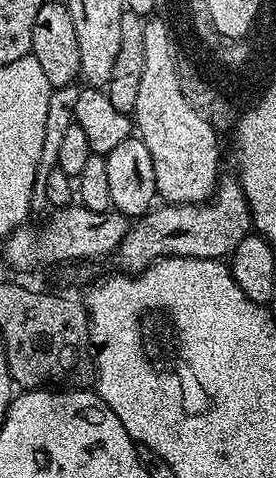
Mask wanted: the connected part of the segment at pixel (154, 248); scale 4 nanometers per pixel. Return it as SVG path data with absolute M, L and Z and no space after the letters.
M235 174L220 175L217 191L206 204L164 203L159 207L136 219L120 242L117 259L123 263L124 273L143 272L148 266L167 256L223 260L235 251L241 238L252 235L253 232L251 207L239 184L238 175Z

